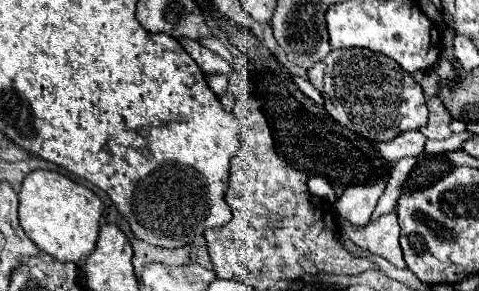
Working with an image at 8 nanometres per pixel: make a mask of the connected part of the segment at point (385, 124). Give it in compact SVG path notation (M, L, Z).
M336 49L308 71L310 83L322 93L328 115L368 141L388 141L428 121L422 87L390 57L368 49Z

